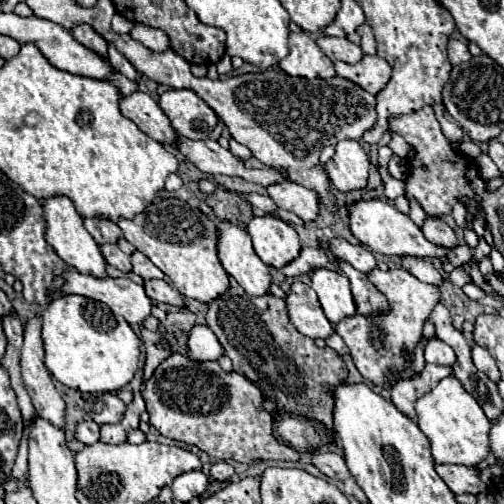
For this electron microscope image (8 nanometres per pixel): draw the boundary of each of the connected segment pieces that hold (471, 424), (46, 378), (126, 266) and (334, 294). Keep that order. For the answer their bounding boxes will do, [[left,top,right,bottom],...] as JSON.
[[416,377,492,467],[20,317,64,429],[100,245,132,273],[310,269,356,325]]

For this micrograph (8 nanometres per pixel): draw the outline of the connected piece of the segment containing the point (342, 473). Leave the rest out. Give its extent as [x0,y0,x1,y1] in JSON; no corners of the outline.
[312,453,350,481]

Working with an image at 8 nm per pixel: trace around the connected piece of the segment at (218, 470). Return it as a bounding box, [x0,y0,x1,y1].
[210,461,234,483]

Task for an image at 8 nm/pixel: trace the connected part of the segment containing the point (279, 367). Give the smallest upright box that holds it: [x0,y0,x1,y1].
[206,279,348,433]

